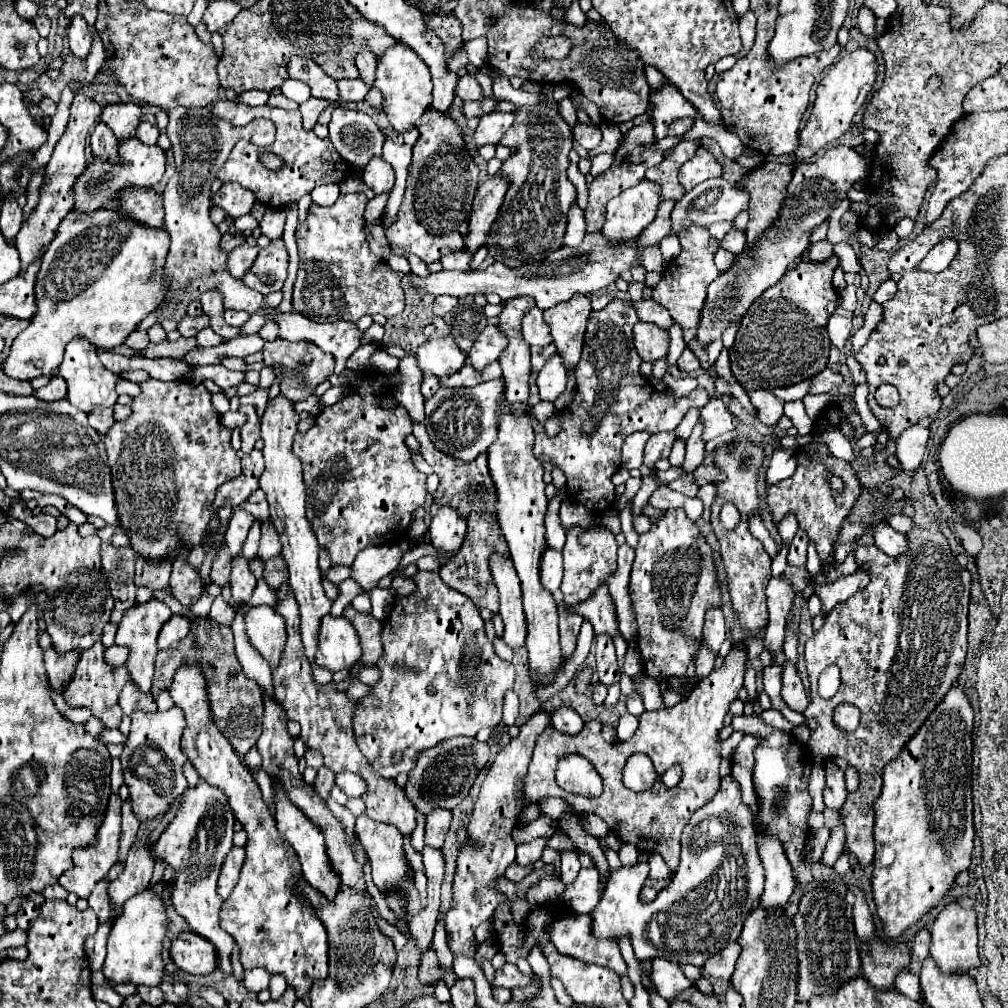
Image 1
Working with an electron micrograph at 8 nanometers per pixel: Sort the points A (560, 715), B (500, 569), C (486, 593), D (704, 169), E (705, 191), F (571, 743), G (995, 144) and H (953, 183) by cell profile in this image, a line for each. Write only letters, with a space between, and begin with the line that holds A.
A
B
C
D
E
F
G H

